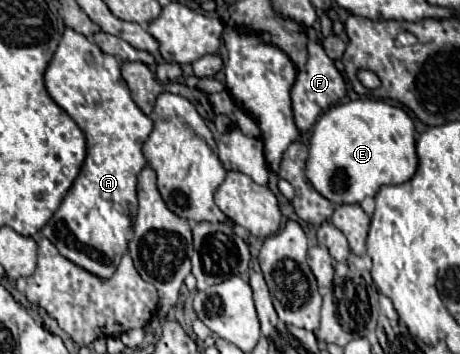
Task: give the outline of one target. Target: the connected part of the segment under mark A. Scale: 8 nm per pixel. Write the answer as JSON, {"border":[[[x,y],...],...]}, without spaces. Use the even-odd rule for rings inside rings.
{"border":[[[71,28],[65,30],[47,66],[45,86],[49,96],[83,130],[87,138],[87,158],[57,214],[41,228],[41,234],[77,266],[101,278],[111,278],[133,236],[137,176],[147,164],[141,146],[153,130],[153,120],[133,102],[121,78],[119,60],[103,54],[95,42]]]}

